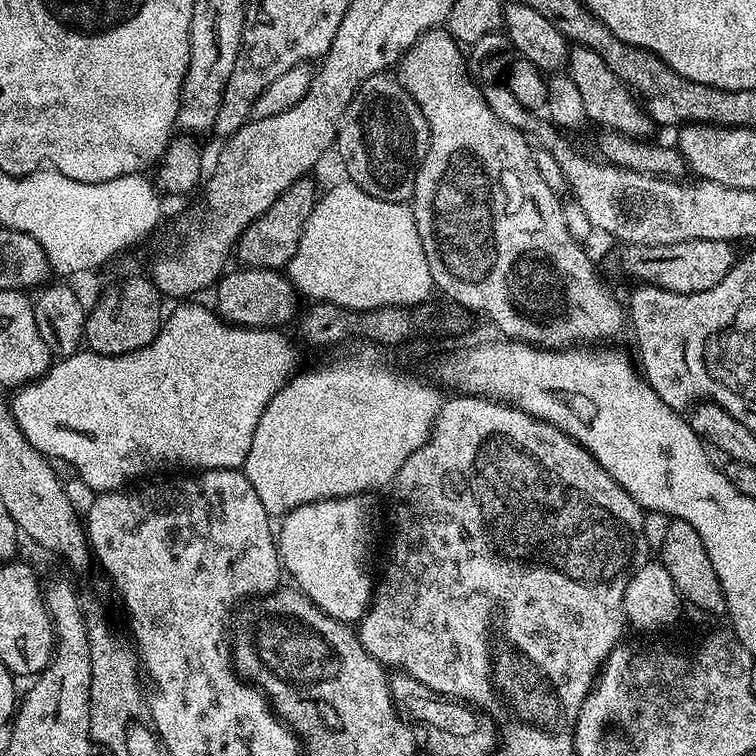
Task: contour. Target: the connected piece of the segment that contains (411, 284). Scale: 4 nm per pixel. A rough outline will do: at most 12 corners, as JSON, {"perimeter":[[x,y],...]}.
{"perimeter":[[336,184],[286,275],[354,312],[411,308],[426,250],[407,203]]}

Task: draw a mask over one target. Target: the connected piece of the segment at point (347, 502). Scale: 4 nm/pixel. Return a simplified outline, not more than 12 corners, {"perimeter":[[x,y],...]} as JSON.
{"perimeter":[[315,500],[278,524],[285,573],[327,616],[372,603],[372,508]]}

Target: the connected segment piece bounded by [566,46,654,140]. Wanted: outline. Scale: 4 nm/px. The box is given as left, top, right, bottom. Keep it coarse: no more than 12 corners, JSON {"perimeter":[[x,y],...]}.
{"perimeter":[[573,47],[566,75],[591,123],[633,140],[651,116],[593,48]]}

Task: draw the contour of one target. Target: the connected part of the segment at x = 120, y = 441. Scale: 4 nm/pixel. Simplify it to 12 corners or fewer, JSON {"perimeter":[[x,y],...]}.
{"perimeter":[[180,302],[144,348],[13,391],[97,493],[243,469],[297,375],[275,328]]}

